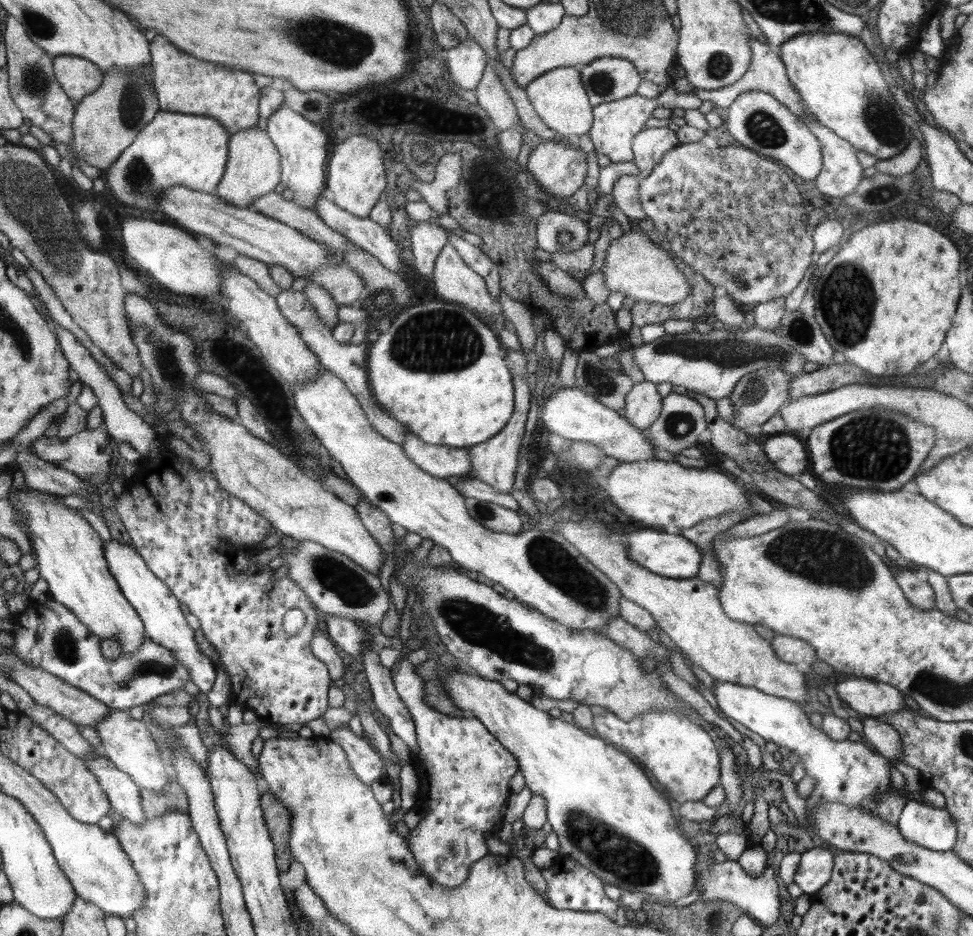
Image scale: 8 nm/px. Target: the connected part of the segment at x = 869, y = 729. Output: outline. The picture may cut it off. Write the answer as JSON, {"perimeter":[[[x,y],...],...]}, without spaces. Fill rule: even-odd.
{"perimeter":[[[866,716],[861,722],[864,732],[863,740],[880,754],[889,759],[894,758],[894,761],[898,763],[902,758],[900,733],[877,717]]]}

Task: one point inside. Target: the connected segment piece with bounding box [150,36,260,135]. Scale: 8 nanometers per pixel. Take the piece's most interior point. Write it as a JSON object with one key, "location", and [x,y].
{"location":[185,85]}

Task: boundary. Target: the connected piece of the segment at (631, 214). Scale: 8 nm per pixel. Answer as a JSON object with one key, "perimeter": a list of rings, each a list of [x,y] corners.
{"perimeter":[[[624,174],[622,178],[618,178],[618,181],[614,182],[614,188],[610,194],[615,206],[620,208],[626,216],[637,221],[647,218],[642,210],[642,204],[640,204],[639,181],[637,176]]]}

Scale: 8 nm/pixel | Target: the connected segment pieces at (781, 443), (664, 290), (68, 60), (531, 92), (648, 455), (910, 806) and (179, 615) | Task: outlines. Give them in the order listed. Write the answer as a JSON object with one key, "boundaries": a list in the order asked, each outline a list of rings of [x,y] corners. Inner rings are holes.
{"boundaries":[[[[793,433],[772,435],[763,445],[768,460],[786,476],[798,477],[809,464],[804,441]]],[[[631,230],[614,239],[608,246],[606,258],[601,268],[604,276],[604,286],[610,294],[622,294],[626,298],[634,298],[636,301],[660,303],[663,305],[677,305],[690,297],[688,280],[681,270],[678,270],[672,257],[664,250],[658,248],[646,236],[646,233]]],[[[58,55],[53,58],[53,69],[62,90],[76,103],[102,84],[103,72],[86,58]]],[[[562,66],[549,70],[547,73],[534,78],[525,86],[526,94],[536,114],[544,121],[550,130],[560,132],[562,137],[576,134],[588,134],[593,123],[593,106],[590,104],[586,89],[582,86],[580,68]]],[[[574,386],[560,388],[550,398],[544,399],[539,407],[539,413],[550,433],[568,440],[592,442],[598,448],[602,448],[602,452],[606,452],[606,456],[610,458],[616,458],[622,462],[656,460],[655,446],[650,443],[650,439],[643,434],[642,430],[630,425],[624,416],[620,416],[615,410],[598,402],[594,396]]],[[[907,801],[897,824],[899,834],[910,843],[927,850],[952,851],[957,840],[957,826],[944,807]]],[[[112,539],[104,541],[104,556],[108,570],[116,579],[126,600],[134,607],[138,618],[142,620],[146,636],[160,646],[171,650],[174,659],[182,662],[190,670],[191,681],[197,684],[200,692],[208,693],[212,689],[217,675],[215,660],[210,659],[198,647],[194,638],[194,629],[186,623],[184,612],[180,609],[181,602],[172,594],[166,583],[154,576],[154,573],[146,566],[144,558],[138,554],[138,550],[133,545],[121,544]]]]}

